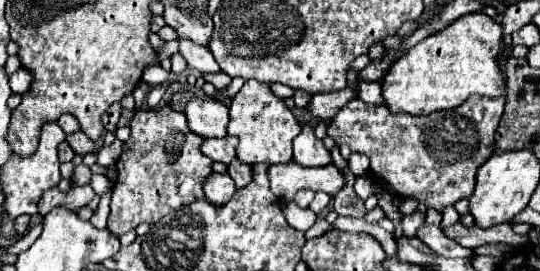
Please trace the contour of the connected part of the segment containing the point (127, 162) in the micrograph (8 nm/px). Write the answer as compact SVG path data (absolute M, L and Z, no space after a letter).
M169 106L153 108L153 110L135 110L135 116L129 124L131 136L123 142L123 152L117 160L117 180L113 186L113 198L111 198L111 212L107 220L107 230L115 236L121 236L129 230L135 230L139 224L155 224L163 216L167 216L173 210L179 210L185 204L191 204L195 200L203 198L203 180L213 174L211 160L203 156L201 144L203 138L193 134L187 126L187 118L183 112L177 112Z

